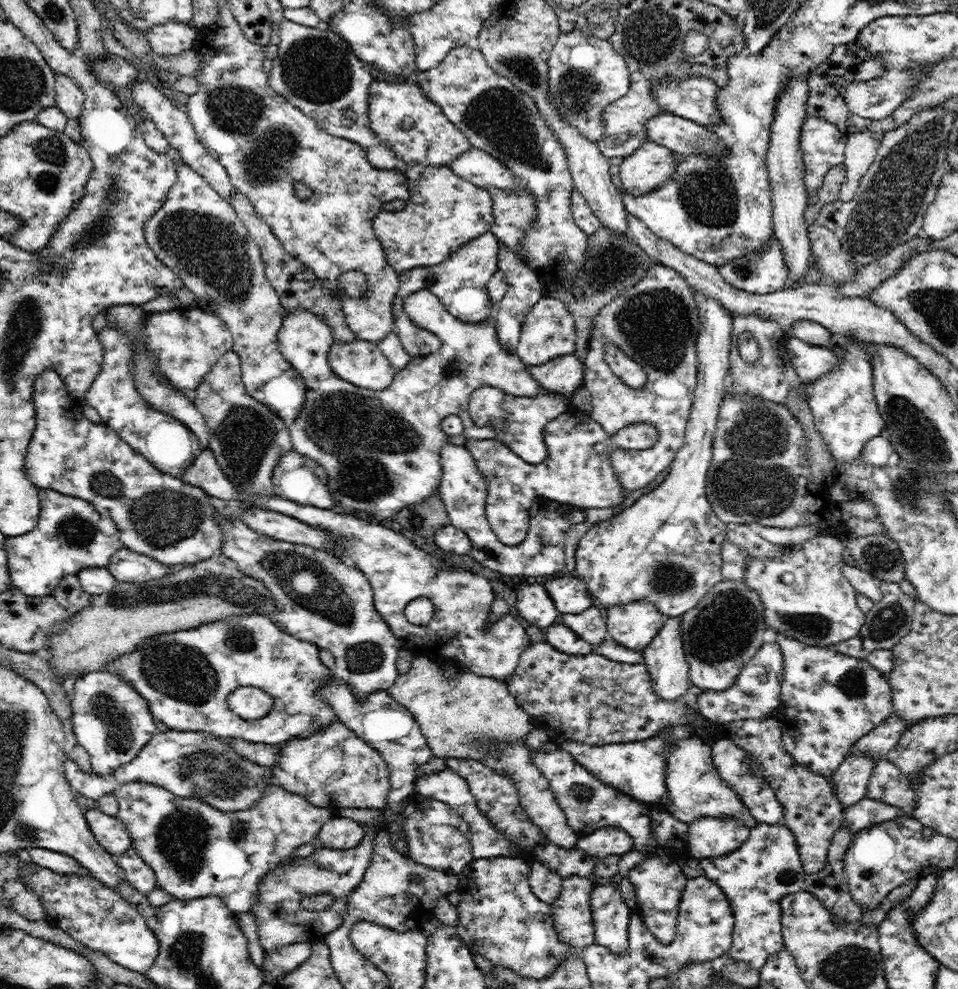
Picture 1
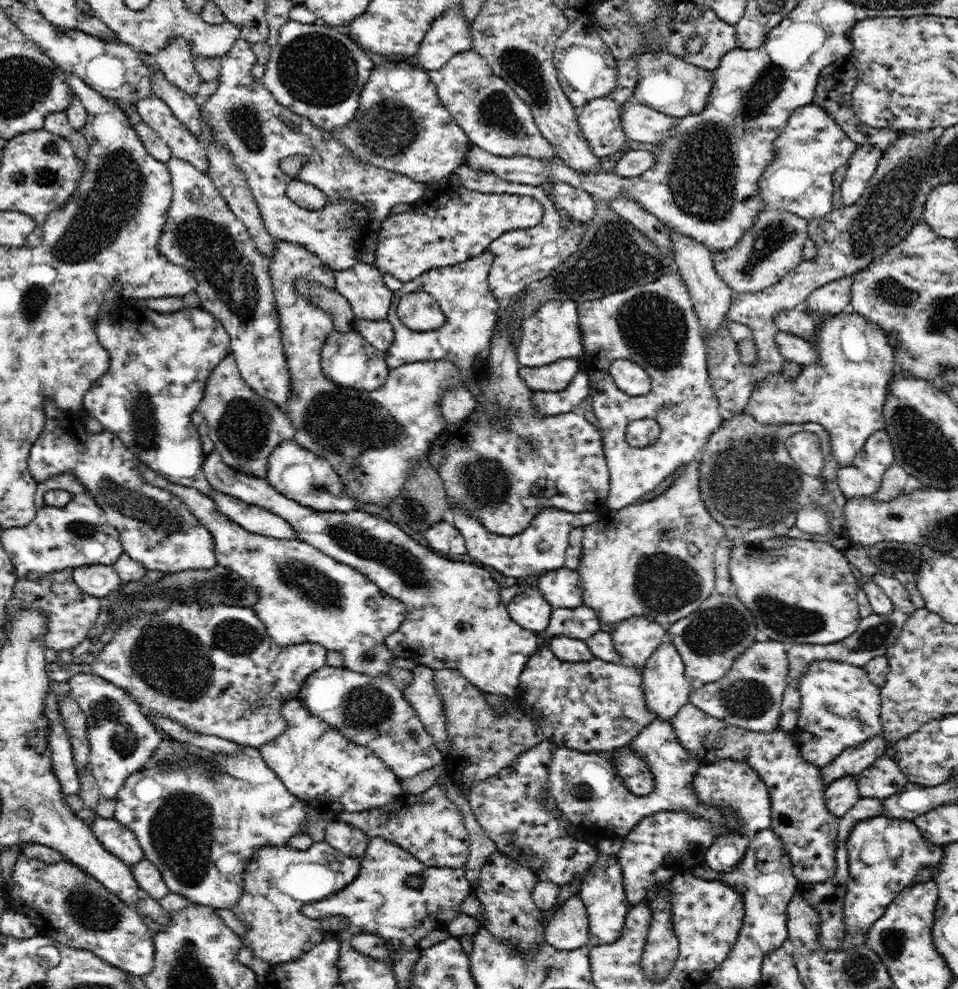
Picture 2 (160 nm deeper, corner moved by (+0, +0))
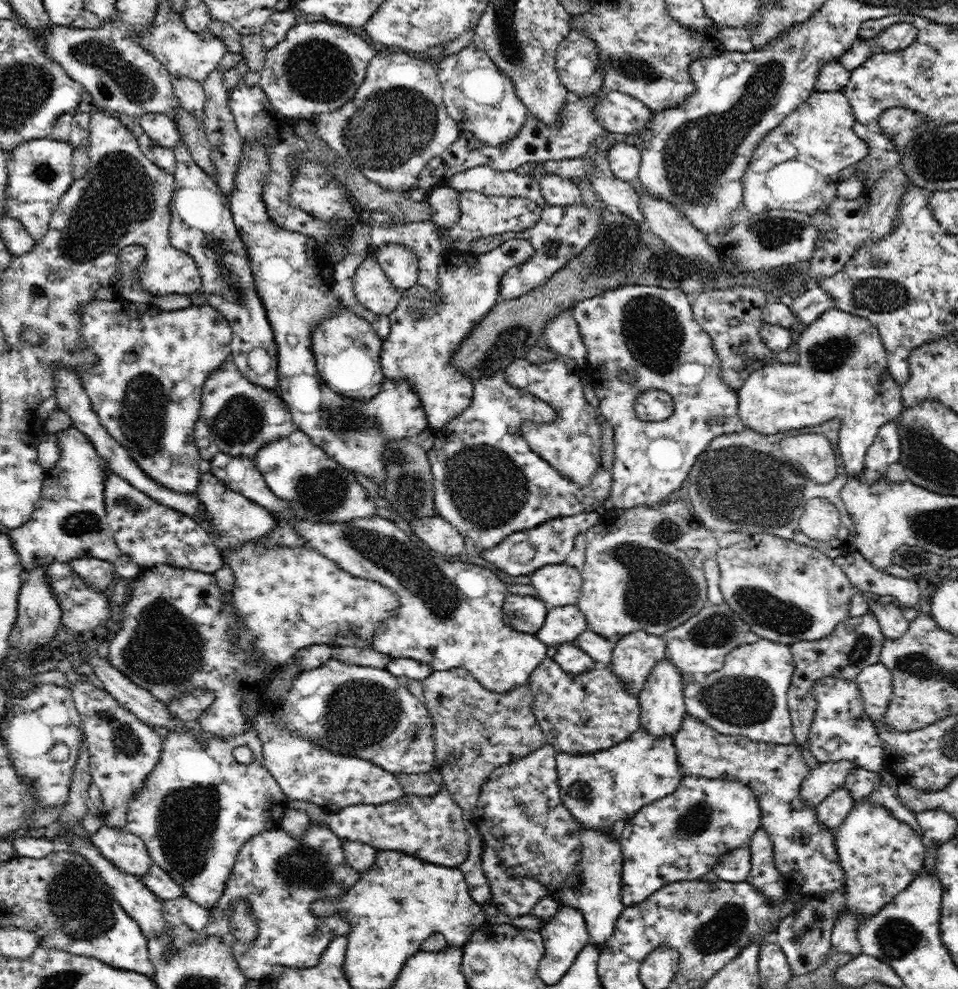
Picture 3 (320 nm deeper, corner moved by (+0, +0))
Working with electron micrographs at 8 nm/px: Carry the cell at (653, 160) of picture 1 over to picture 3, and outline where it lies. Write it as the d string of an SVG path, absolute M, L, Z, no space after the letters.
M618 142L606 151L614 176L622 181L634 181L642 162L641 150L635 145Z

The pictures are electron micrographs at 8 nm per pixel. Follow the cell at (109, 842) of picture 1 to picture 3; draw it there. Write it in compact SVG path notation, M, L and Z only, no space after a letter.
M100 827L87 836L104 859L112 861L120 870L137 877L150 870L150 859L145 842L126 828Z

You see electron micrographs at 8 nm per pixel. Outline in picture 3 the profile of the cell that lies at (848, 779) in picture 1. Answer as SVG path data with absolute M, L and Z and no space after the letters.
M844 786L834 790L818 804L818 822L828 828L837 829L853 810L856 800Z

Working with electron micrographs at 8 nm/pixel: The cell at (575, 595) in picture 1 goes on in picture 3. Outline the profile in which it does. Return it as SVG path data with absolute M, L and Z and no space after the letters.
M565 562L543 566L530 577L538 597L549 607L576 605L580 598L583 585L581 571Z

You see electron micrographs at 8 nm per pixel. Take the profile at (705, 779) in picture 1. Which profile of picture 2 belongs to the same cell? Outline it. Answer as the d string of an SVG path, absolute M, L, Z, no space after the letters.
M656 717L629 743L648 765L654 788L646 796L630 792L618 777L616 765L608 751L584 753L570 748L557 748L553 753L549 770L549 792L555 798L557 808L579 830L591 831L599 837L623 839L643 818L662 811L688 811L728 830L736 830L741 820L729 808L722 810L705 806L696 796L694 778L702 764L680 745L670 721Z

